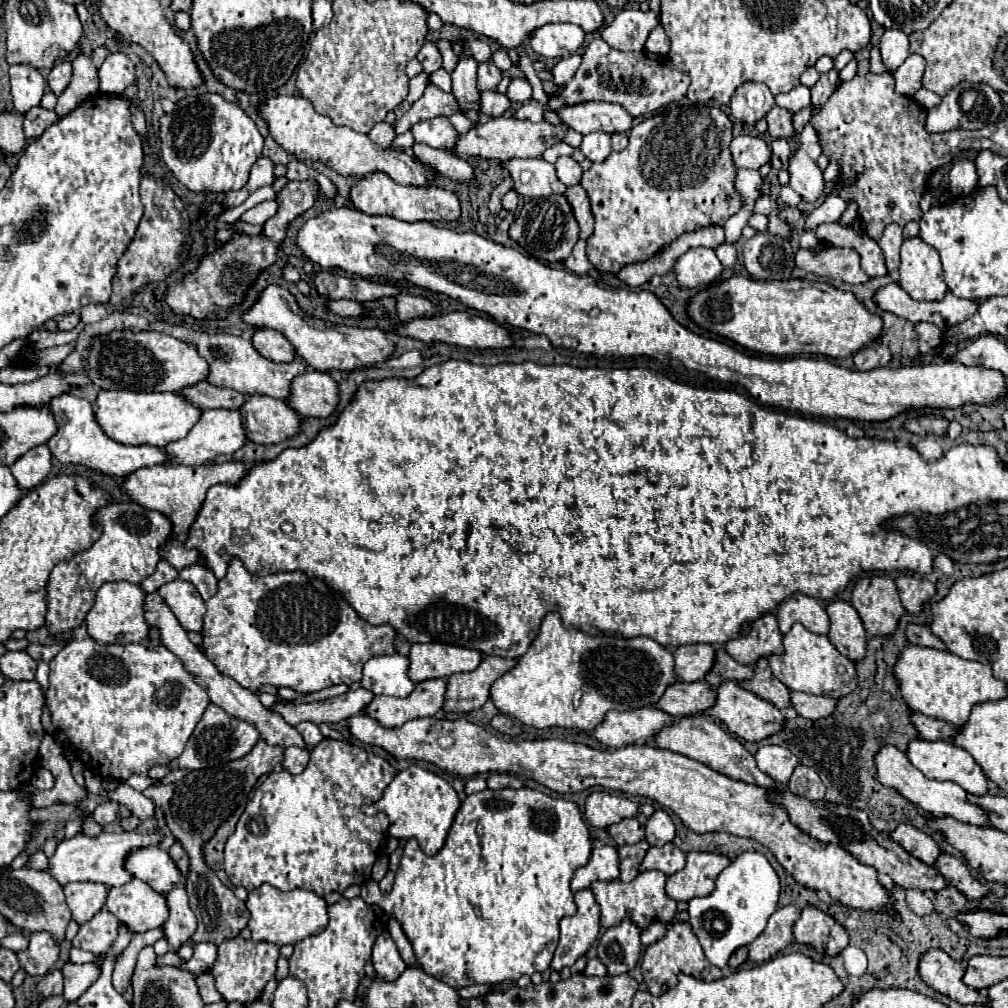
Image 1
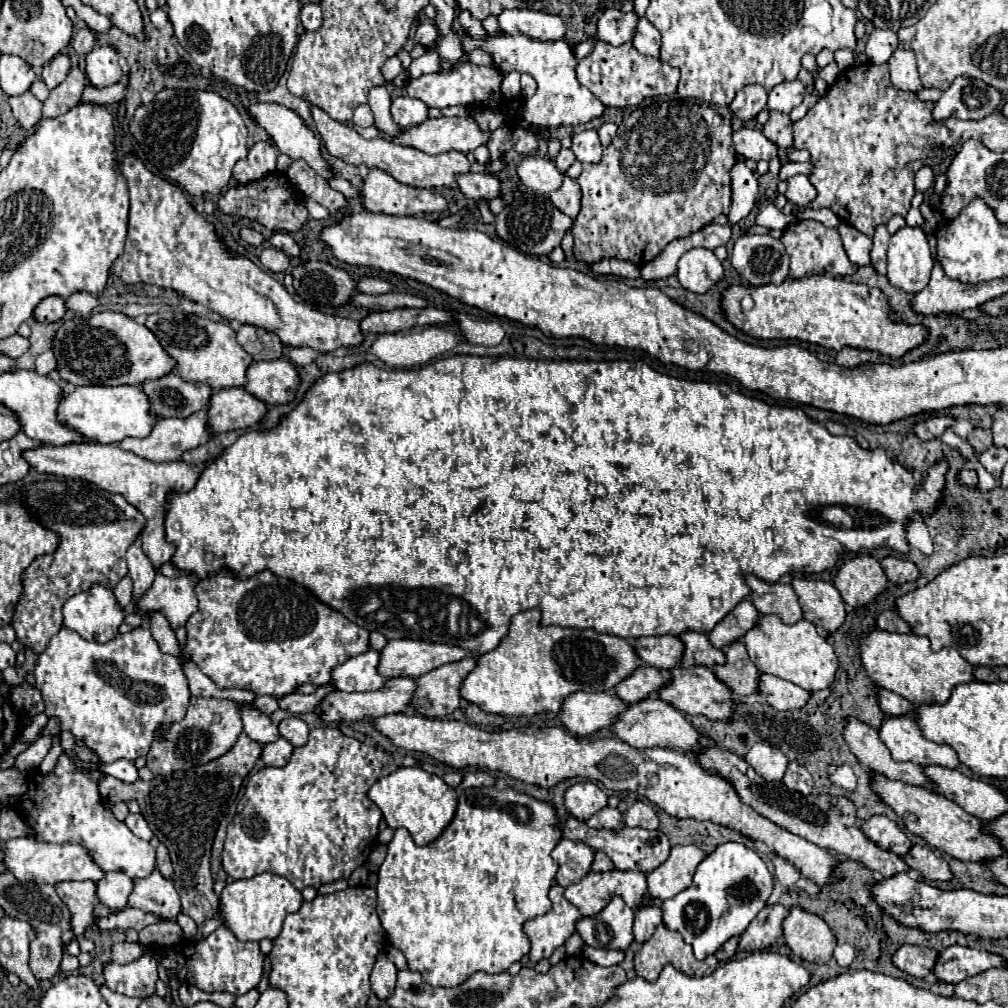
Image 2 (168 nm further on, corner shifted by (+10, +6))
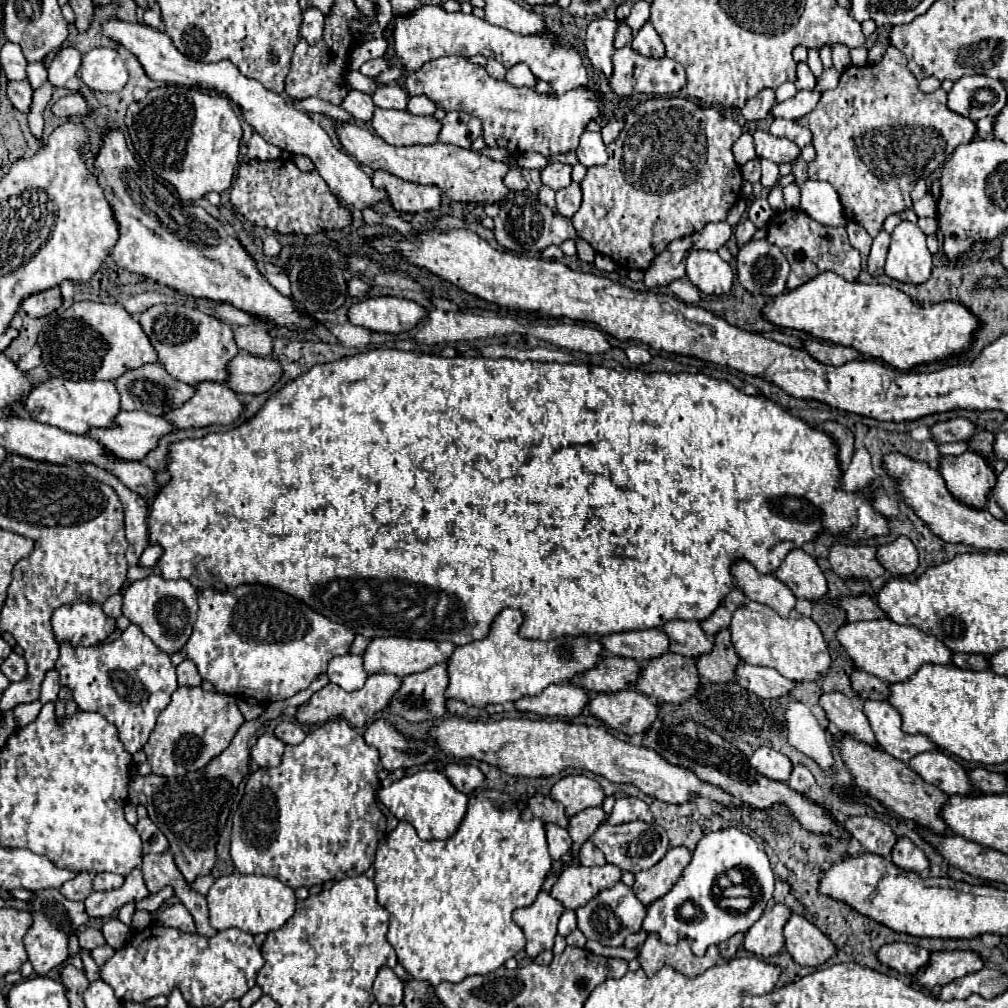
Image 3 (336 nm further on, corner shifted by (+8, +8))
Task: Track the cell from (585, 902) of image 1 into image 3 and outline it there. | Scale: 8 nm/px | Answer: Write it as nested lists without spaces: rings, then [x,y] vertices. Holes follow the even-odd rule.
[[[540,892],[534,904],[514,910],[512,920],[522,928],[526,936],[526,954],[536,958],[544,950],[552,950],[552,940],[558,934],[558,918],[564,912],[560,902],[554,902],[548,892]]]

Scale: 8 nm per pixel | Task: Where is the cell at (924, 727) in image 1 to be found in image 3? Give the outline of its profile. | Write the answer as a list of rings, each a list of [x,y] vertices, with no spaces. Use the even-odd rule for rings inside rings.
[[[854,668],[854,672],[850,674],[850,684],[852,688],[864,698],[864,700],[886,700],[890,690],[888,690],[888,684],[860,668]]]

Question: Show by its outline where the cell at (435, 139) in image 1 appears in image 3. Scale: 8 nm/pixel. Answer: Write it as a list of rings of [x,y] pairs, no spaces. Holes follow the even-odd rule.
[[[380,84],[374,94],[372,100],[378,108],[394,108],[394,110],[406,110],[408,104],[408,94],[404,88],[400,88],[398,84],[390,86],[390,84]]]

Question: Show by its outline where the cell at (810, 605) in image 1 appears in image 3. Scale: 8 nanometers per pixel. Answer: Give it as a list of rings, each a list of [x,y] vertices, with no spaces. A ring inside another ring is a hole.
[[[740,558],[732,564],[730,574],[734,576],[738,588],[746,594],[748,600],[770,606],[782,618],[786,618],[790,614],[790,610],[794,608],[794,604],[796,604],[796,596],[792,594],[792,590],[786,584],[782,584],[772,574],[760,574],[744,558]]]

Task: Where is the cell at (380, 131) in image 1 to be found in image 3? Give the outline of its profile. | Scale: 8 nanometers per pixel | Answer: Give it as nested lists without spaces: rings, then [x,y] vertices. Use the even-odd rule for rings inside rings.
[[[350,90],[348,96],[342,100],[340,108],[344,108],[356,120],[364,120],[364,122],[368,122],[374,114],[374,102],[372,102],[370,94],[360,92],[360,90]]]

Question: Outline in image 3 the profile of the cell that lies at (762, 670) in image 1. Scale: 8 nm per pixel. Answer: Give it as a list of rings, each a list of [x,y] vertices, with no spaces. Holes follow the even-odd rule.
[[[720,630],[714,636],[714,648],[710,654],[702,654],[696,660],[700,680],[708,682],[730,682],[734,678],[734,666],[740,662],[738,654],[730,646],[730,630]]]

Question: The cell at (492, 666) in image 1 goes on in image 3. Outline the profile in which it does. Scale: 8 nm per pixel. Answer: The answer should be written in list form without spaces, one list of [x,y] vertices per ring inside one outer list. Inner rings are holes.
[[[434,664],[424,672],[404,676],[402,686],[390,698],[390,710],[410,722],[442,718],[446,714],[446,682],[446,664]]]

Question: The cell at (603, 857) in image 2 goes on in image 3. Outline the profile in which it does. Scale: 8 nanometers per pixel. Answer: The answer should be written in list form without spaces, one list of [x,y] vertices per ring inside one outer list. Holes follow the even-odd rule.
[[[584,842],[576,858],[582,866],[602,866],[602,864],[606,864],[604,854],[592,842]]]

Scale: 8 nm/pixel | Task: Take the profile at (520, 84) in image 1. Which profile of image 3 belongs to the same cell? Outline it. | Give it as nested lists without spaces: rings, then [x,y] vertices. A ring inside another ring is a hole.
[[[520,62],[520,64],[516,64],[516,66],[512,66],[512,68],[508,70],[508,74],[506,74],[506,82],[510,82],[512,86],[534,88],[536,82],[538,82],[538,78],[530,72],[530,68],[528,68],[524,62]]]

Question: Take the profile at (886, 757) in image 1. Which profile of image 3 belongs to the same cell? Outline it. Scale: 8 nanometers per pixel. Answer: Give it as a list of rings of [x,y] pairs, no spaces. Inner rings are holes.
[[[842,692],[822,694],[820,706],[824,708],[830,724],[836,726],[840,732],[846,732],[852,738],[858,738],[860,742],[866,742],[870,746],[876,746],[866,714],[862,710],[854,708],[852,700],[846,694],[842,694]]]

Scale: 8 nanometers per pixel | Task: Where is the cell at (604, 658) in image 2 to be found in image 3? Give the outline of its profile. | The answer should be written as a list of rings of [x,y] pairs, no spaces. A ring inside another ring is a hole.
[[[504,608],[490,624],[490,632],[482,640],[456,646],[448,660],[448,686],[444,696],[466,702],[468,706],[484,708],[488,704],[504,704],[522,696],[536,696],[550,684],[570,682],[576,672],[584,672],[602,660],[598,640],[586,636],[556,638],[556,640],[526,640],[518,636],[522,612]]]

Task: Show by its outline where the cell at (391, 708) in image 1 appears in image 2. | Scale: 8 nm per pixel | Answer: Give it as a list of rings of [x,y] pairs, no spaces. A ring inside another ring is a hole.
[[[390,678],[386,680],[384,688],[376,690],[376,692],[340,692],[334,690],[332,694],[328,694],[322,704],[318,706],[322,720],[324,722],[356,722],[356,720],[364,720],[364,718],[378,718],[378,716],[386,716],[386,714],[394,714],[394,712],[402,712],[404,708],[408,708],[410,700],[414,698],[418,688],[418,682],[414,678]]]

